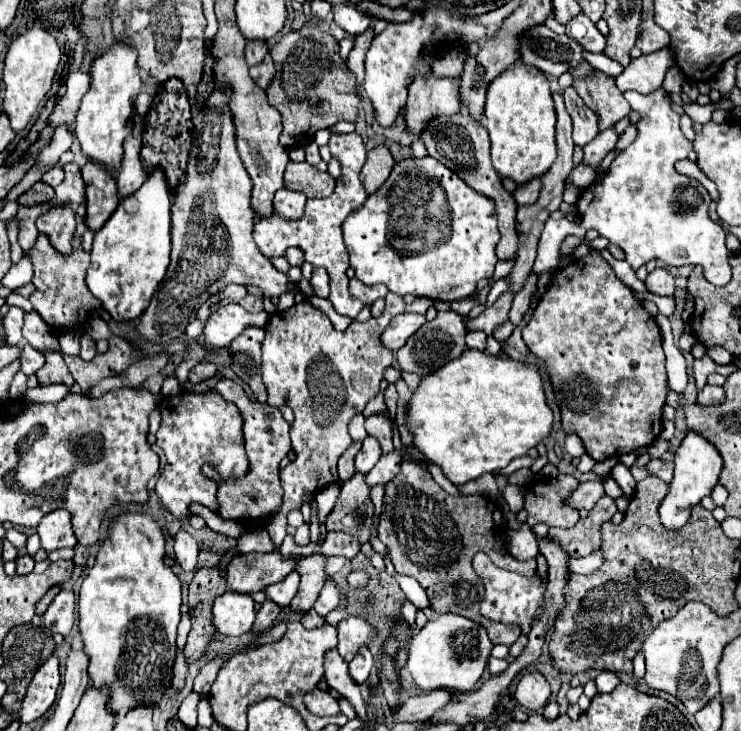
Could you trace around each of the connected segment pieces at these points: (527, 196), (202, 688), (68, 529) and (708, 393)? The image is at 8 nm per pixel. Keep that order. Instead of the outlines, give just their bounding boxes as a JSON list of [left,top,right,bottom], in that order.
[[513,178,541,206],[193,654,231,696],[37,510,77,552],[697,384,725,406]]

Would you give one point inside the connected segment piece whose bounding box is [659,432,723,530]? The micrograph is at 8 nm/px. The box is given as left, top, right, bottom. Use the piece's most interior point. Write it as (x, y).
(697, 464)

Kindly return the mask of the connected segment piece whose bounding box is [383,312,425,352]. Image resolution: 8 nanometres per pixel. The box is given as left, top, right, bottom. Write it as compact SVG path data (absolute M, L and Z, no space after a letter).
M405 312L405 314L399 314L391 320L391 324L385 328L383 332L383 344L397 352L399 348L405 346L407 338L411 334L415 334L415 330L419 330L421 326L425 324L425 316L423 314L411 314L411 312Z

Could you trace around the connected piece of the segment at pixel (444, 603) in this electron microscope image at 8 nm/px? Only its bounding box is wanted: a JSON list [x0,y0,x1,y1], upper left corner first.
[379,462,537,646]

